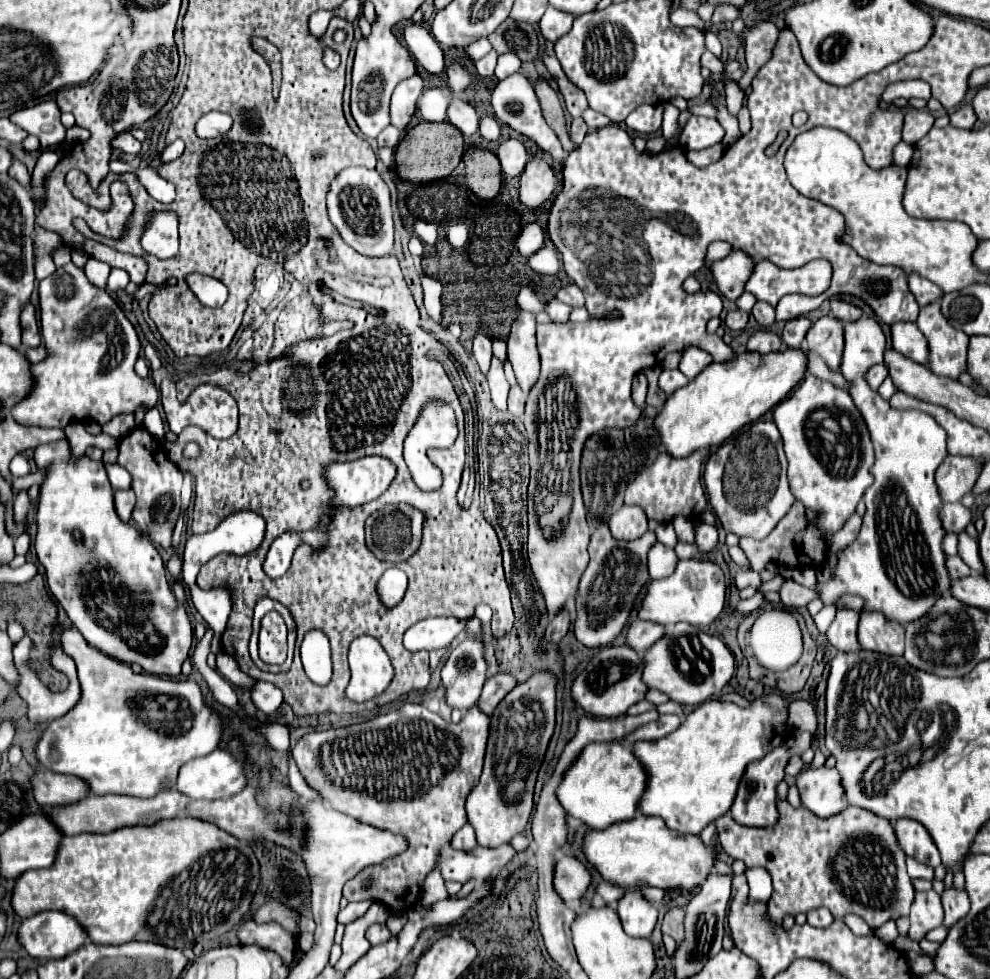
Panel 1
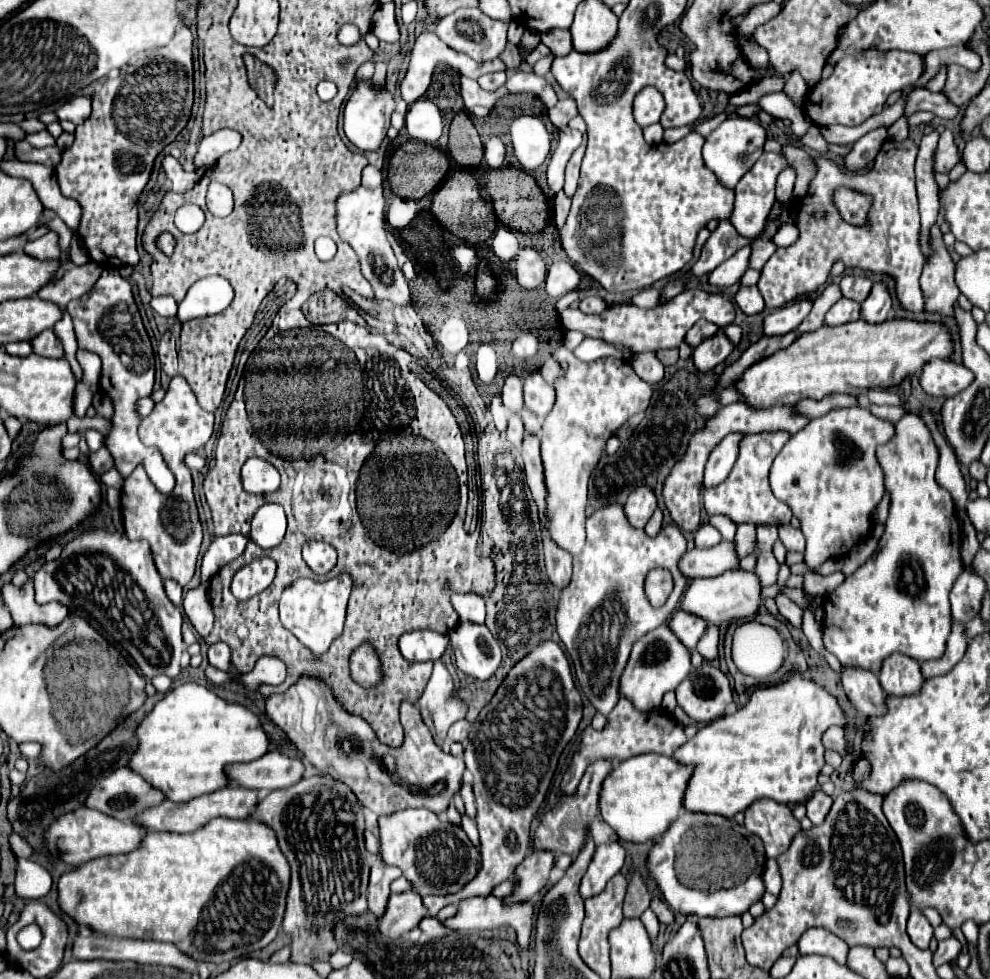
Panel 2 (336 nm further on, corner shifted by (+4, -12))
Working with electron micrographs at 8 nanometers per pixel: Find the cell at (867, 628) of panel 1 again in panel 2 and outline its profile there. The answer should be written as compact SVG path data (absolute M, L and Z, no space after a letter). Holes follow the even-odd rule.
M892 654L882 666L880 684L890 696L916 694L924 684L920 662L914 658L906 658L904 654Z

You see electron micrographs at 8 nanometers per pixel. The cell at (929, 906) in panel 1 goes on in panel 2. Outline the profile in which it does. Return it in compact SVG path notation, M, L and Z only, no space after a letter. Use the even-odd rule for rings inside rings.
M918 910L910 912L908 918L908 936L910 940L918 946L918 948L928 948L930 940L932 940L932 926L926 920L926 916Z

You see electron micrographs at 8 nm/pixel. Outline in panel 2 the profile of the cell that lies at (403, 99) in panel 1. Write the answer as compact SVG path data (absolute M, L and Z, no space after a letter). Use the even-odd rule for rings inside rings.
M422 32L418 38L416 38L416 42L414 42L414 46L412 46L412 50L410 50L410 64L408 64L408 70L406 70L406 76L402 78L402 82L400 82L400 92L402 92L402 98L408 102L408 104L412 104L412 102L416 102L418 98L422 98L424 96L424 92L428 90L428 86L430 86L430 78L432 78L432 72L434 72L434 68L440 64L445 64L449 68L456 70L460 75L465 75L466 77L473 78L477 80L484 72L495 72L506 70L505 64L499 58L495 60L491 60L488 62L483 62L481 65L474 60L470 60L468 56L464 56L464 54L458 54L456 50L452 50L452 48L448 48L434 32Z

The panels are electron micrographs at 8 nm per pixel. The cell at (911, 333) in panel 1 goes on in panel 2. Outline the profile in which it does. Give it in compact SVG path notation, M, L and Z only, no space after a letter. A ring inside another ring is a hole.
M930 360L920 372L920 384L926 394L950 398L974 382L974 374L952 360Z

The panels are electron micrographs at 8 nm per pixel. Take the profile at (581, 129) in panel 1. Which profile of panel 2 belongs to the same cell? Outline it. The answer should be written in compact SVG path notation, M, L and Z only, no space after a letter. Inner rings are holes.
M582 144L570 158L568 166L566 166L566 184L564 184L564 192L566 196L574 196L576 192L576 186L578 186L578 176L580 176L580 164L582 164L582 158L584 158L584 150L586 146Z

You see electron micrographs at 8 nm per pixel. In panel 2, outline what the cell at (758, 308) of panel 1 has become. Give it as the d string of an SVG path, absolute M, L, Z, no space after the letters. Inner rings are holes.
M740 284L734 300L742 308L744 314L760 314L764 310L764 300L762 300L758 286L742 286Z

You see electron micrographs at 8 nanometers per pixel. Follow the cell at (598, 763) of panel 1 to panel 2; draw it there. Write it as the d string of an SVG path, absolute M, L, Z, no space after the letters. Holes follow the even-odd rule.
M642 754L616 764L612 776L602 784L602 818L628 842L648 842L662 836L684 808L684 792L692 772L694 766L684 766L676 758L664 754Z

